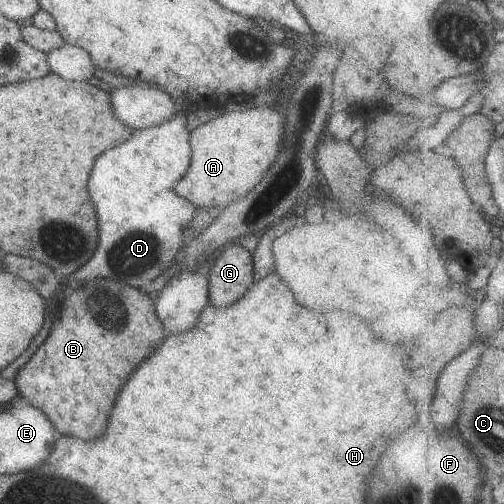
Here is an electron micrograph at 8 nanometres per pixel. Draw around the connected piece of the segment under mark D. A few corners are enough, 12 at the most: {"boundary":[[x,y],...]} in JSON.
{"boundary":[[186,108],[103,152],[97,246],[70,283],[135,290],[179,256],[196,206]]}

